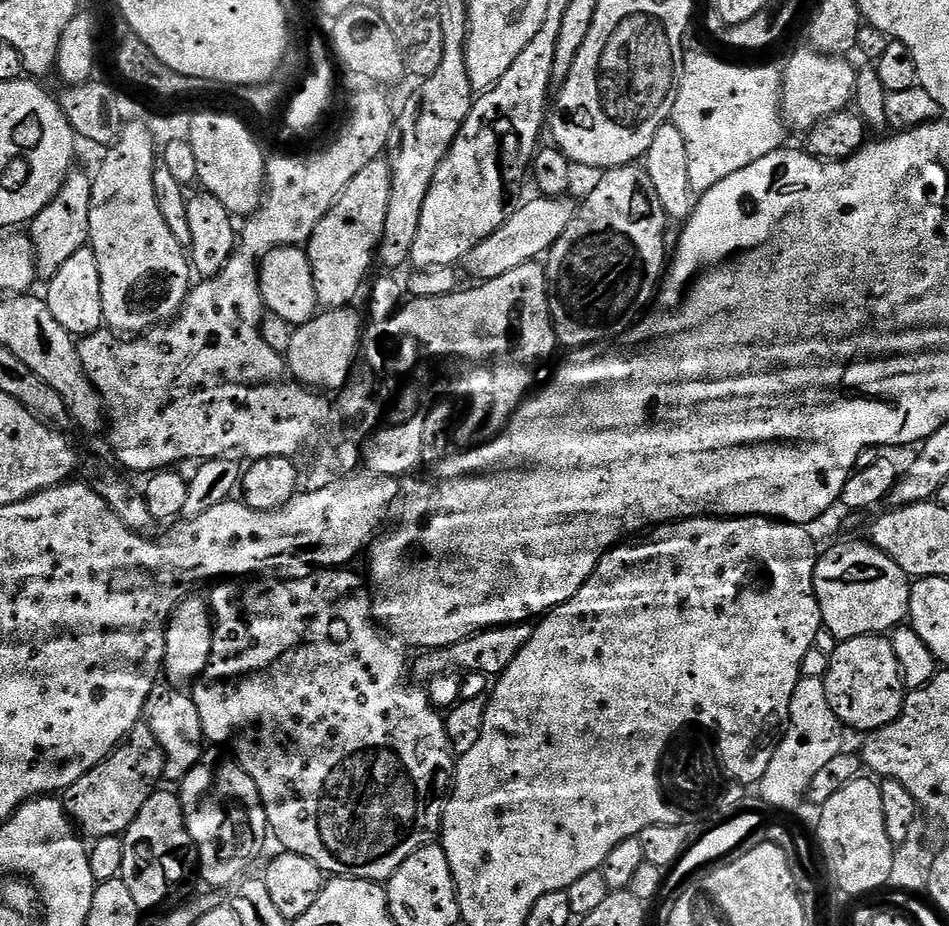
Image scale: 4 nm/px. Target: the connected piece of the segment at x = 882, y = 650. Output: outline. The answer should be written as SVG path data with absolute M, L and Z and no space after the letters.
M887 635L859 636L839 641L828 660L828 673L822 679L830 710L845 729L867 734L878 732L902 714L906 689L904 679L894 658L894 646Z

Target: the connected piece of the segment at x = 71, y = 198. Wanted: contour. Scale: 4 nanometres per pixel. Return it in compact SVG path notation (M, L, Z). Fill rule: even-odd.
M79 170L69 172L55 198L31 220L32 254L36 262L36 275L41 281L51 280L54 274L58 274L58 266L62 266L66 258L89 243L92 182L91 175L87 176Z

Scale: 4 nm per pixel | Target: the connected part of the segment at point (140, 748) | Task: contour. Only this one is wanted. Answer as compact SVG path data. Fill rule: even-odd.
M145 722L135 724L130 734L94 770L82 774L78 782L66 789L64 809L75 827L89 841L95 842L111 836L123 837L124 831L138 818L138 810L157 791L164 780L164 752L154 733Z

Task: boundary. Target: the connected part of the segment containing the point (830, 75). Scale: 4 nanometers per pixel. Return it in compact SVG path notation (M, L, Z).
M803 46L788 60L788 65L783 65L784 95L782 97L782 111L784 122L789 129L792 128L800 134L806 134L822 118L826 118L835 112L845 111L853 103L855 94L855 76L857 69L852 66L851 59L842 56L828 56L825 52L817 52L811 46Z

